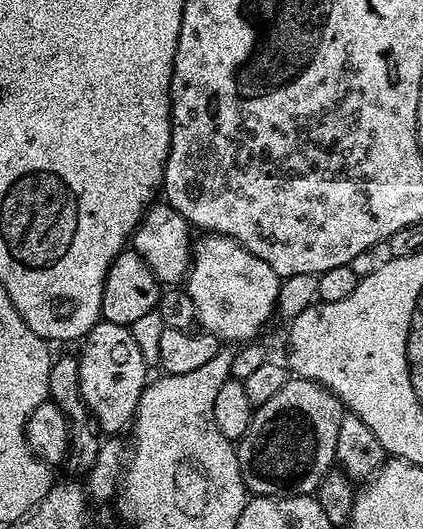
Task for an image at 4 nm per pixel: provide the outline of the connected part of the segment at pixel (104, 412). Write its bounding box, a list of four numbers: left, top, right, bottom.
[79,320,149,436]

